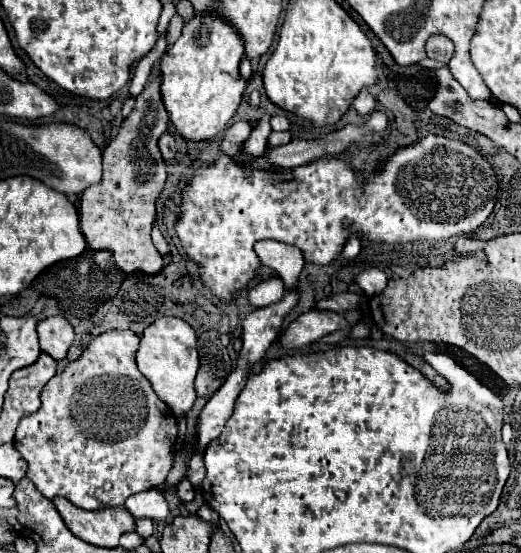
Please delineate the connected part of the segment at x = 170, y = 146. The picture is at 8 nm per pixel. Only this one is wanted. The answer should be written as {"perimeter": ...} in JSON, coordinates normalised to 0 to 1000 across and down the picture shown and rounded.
{"perimeter":[[[319,237],[319,241],[307,248],[303,266],[307,266],[315,288],[322,288],[322,291],[334,288],[334,280],[338,280],[338,259],[334,259],[334,244],[330,244],[326,237]]]}

